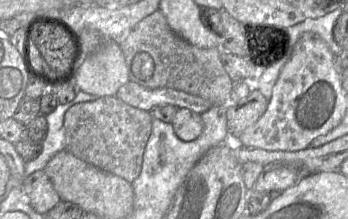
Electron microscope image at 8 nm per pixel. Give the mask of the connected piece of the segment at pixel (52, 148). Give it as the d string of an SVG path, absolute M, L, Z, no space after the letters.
M58 104L57 107L47 114L47 132L41 143L41 150L37 157L25 163L24 178L35 171L43 170L48 161L58 152L66 149L64 114L68 110L68 104Z

